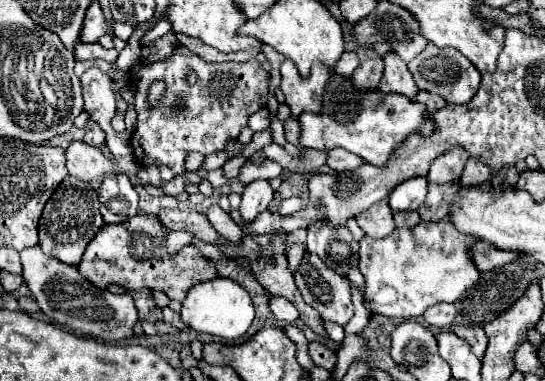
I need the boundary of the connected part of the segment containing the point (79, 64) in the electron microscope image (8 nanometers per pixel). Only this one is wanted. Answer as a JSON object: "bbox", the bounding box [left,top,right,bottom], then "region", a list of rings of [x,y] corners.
{"bbox":[74,61,112,77],"region":[[[76,61],[76,65],[74,65],[74,71],[76,71],[76,75],[80,77],[88,67],[99,66],[102,69],[105,67],[105,73],[107,74],[112,67],[112,63],[108,63],[106,61]]]}

